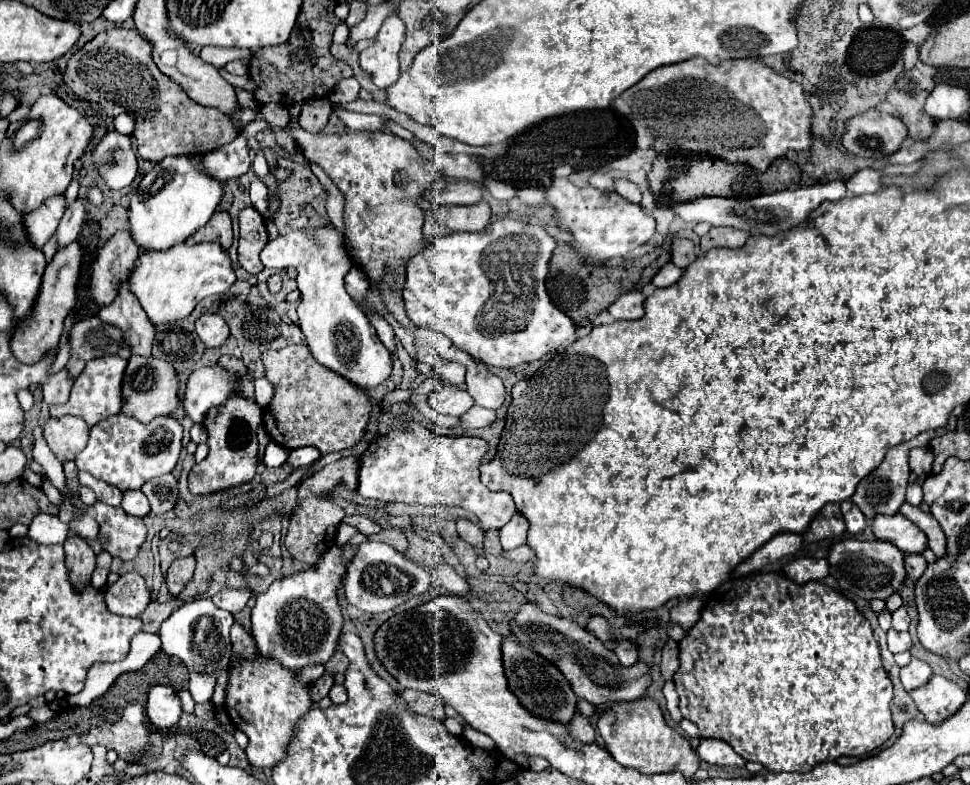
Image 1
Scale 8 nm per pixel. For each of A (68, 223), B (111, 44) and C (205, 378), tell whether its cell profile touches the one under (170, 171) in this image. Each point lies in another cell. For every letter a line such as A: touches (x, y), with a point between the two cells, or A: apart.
A: apart
B: touches (178, 155)
C: apart

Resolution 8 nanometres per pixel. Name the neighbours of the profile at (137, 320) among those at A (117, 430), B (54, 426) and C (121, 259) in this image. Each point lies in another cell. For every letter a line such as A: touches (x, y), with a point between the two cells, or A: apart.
A: apart
B: apart
C: touches (116, 294)

